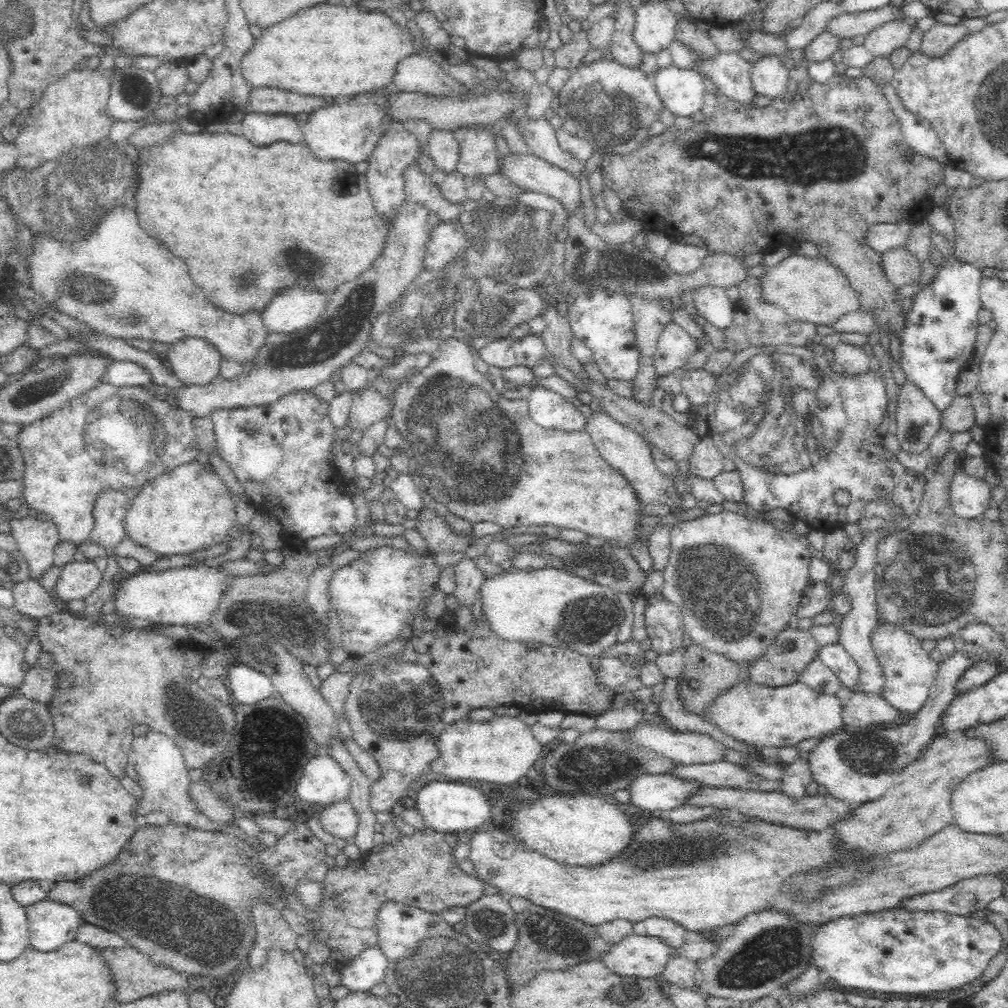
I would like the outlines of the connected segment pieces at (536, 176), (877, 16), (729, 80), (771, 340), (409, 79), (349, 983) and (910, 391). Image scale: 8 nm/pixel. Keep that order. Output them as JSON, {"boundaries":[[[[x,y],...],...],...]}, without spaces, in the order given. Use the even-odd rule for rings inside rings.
{"boundaries":[[[[530,153],[526,154],[526,156],[506,155],[500,164],[499,172],[504,174],[511,183],[517,187],[522,187],[524,191],[538,192],[556,199],[561,206],[566,208],[566,214],[570,218],[578,208],[582,209],[580,181],[572,173],[568,173],[568,170],[558,168],[556,165],[545,162]]],[[[888,4],[864,12],[842,12],[828,21],[825,30],[833,32],[844,41],[850,41],[855,36],[865,37],[876,28],[895,20],[904,21],[904,14],[900,12],[898,6]]],[[[720,51],[713,59],[702,60],[701,68],[705,76],[733,101],[748,106],[758,95],[752,84],[751,62],[736,52]]],[[[748,276],[737,284],[739,299],[735,301],[735,315],[732,324],[724,329],[724,346],[726,350],[739,353],[748,347],[760,347],[763,344],[804,347],[812,342],[817,335],[817,324],[798,321],[786,314],[786,311],[778,305],[762,300],[758,277]]],[[[419,52],[399,62],[392,86],[400,92],[417,92],[440,99],[452,97],[464,102],[478,96],[478,91],[474,88],[460,84],[448,75],[441,63],[436,64],[430,57]]],[[[377,944],[365,948],[350,964],[340,970],[341,985],[350,992],[366,992],[372,986],[383,982],[388,963],[387,956]]],[[[905,379],[899,388],[892,430],[900,441],[900,450],[928,454],[932,438],[941,429],[941,412],[920,386]]]]}

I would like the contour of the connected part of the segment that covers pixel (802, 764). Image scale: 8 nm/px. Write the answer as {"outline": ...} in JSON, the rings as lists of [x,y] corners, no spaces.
{"outline":[[[801,753],[790,764],[783,764],[784,777],[780,782],[781,792],[792,798],[806,796],[806,788],[813,781],[809,756]]]}

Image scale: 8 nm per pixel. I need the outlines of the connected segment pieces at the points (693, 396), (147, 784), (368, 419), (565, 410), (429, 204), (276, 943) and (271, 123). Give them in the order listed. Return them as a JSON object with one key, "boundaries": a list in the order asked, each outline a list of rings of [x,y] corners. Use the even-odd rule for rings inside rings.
{"boundaries":[[[[686,370],[682,374],[682,390],[692,406],[699,408],[713,398],[718,377],[706,370]]],[[[150,731],[146,736],[135,736],[130,752],[127,755],[129,763],[133,765],[138,774],[138,784],[142,788],[142,798],[139,798],[137,812],[147,815],[149,812],[160,812],[169,818],[170,823],[186,827],[222,831],[227,827],[224,823],[210,820],[190,796],[190,782],[186,758],[174,741],[164,734]]],[[[371,385],[352,392],[348,424],[352,430],[363,431],[374,422],[386,419],[396,406],[396,394],[382,394]]],[[[539,387],[532,388],[527,399],[532,420],[545,429],[584,431],[585,416],[573,404],[560,395],[551,394]]],[[[417,162],[406,169],[404,177],[406,177],[406,201],[424,207],[428,213],[434,212],[442,222],[455,221],[459,218],[461,205],[448,202],[435,181],[421,171]]],[[[256,903],[253,921],[258,928],[255,946],[249,956],[249,970],[255,971],[267,963],[272,949],[286,952],[296,950],[297,934],[292,932],[288,923],[280,918],[278,911],[266,903]]],[[[248,112],[241,123],[242,136],[258,146],[268,146],[272,142],[303,142],[301,128],[292,115]]]]}

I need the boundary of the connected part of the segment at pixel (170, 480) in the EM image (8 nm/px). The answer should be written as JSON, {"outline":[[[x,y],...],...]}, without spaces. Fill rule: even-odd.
{"outline":[[[196,459],[192,462],[177,466],[173,468],[170,472],[164,473],[163,475],[156,476],[155,479],[149,480],[138,492],[138,494],[133,498],[133,505],[127,514],[126,529],[127,534],[132,537],[132,540],[137,540],[142,546],[157,552],[159,555],[174,555],[174,554],[188,554],[188,552],[196,552],[196,550],[204,550],[204,548],[210,548],[214,544],[228,544],[230,538],[228,537],[228,532],[230,528],[236,523],[236,510],[234,509],[234,500],[232,500],[232,494],[228,492],[228,487],[226,483],[214,472],[213,466],[210,463],[207,466],[200,464]]]}

